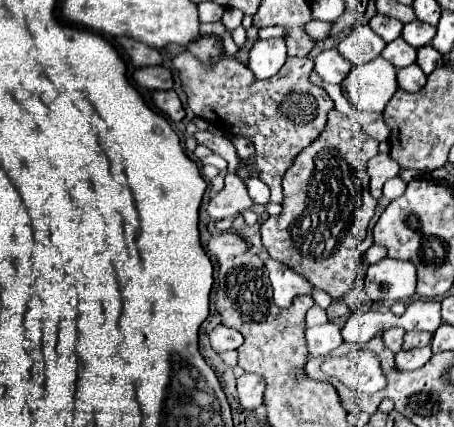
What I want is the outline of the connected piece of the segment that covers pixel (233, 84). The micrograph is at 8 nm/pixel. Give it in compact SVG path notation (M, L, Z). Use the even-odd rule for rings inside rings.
M188 50L178 52L172 64L180 72L182 88L188 96L188 106L196 116L208 120L208 110L212 108L224 126L228 122L232 134L242 134L254 144L256 154L246 160L246 166L254 168L256 172L238 174L242 178L260 178L272 190L272 200L280 204L282 174L292 166L300 150L310 146L316 136L324 132L328 112L334 108L334 100L326 94L326 90L308 80L314 62L310 58L288 56L282 70L268 80L256 80L246 64L238 62L234 56L228 56L224 50L220 52L220 60L212 66L204 66Z

